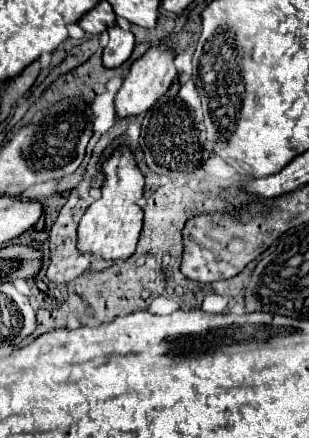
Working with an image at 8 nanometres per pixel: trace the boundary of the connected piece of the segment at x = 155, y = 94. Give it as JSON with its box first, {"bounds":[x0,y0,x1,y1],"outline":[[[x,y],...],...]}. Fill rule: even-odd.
{"bounds":[114,45,176,119],"outline":[[[156,45],[156,47],[150,47],[150,49],[130,67],[128,77],[124,79],[120,91],[116,93],[116,99],[114,99],[114,111],[116,111],[116,117],[118,117],[118,119],[126,119],[126,117],[132,117],[132,115],[146,113],[146,111],[170,89],[170,85],[172,85],[172,81],[174,81],[174,77],[176,77],[174,57],[176,57],[174,51],[164,51],[162,45]]]}

